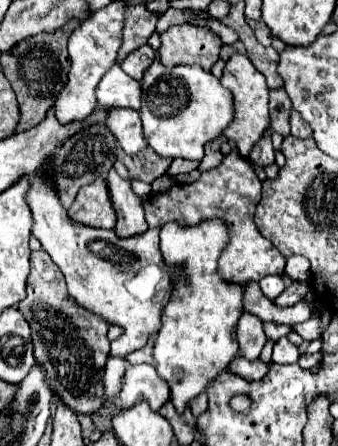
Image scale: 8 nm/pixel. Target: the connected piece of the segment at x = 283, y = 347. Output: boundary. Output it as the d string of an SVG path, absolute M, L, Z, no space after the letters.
M282 337L274 344L272 352L273 363L289 365L289 363L297 363L297 359L299 359L298 348L287 337Z

